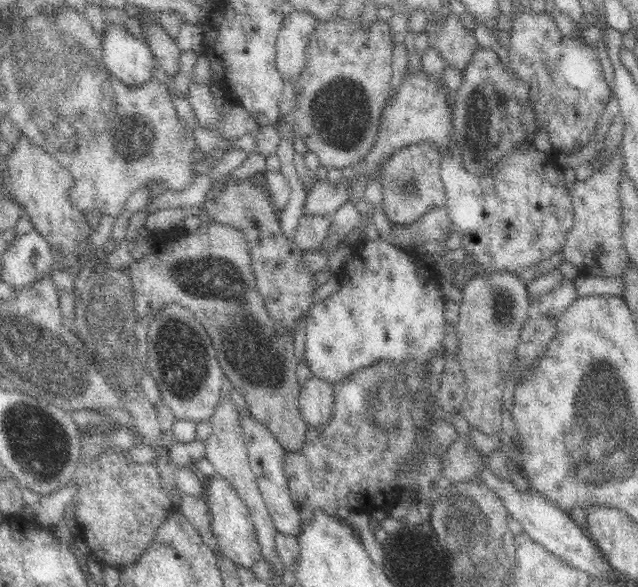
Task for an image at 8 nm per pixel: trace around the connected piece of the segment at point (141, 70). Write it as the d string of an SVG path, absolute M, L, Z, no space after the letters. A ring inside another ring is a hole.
M130 24L107 25L100 43L102 63L113 77L131 86L152 79L153 53Z

